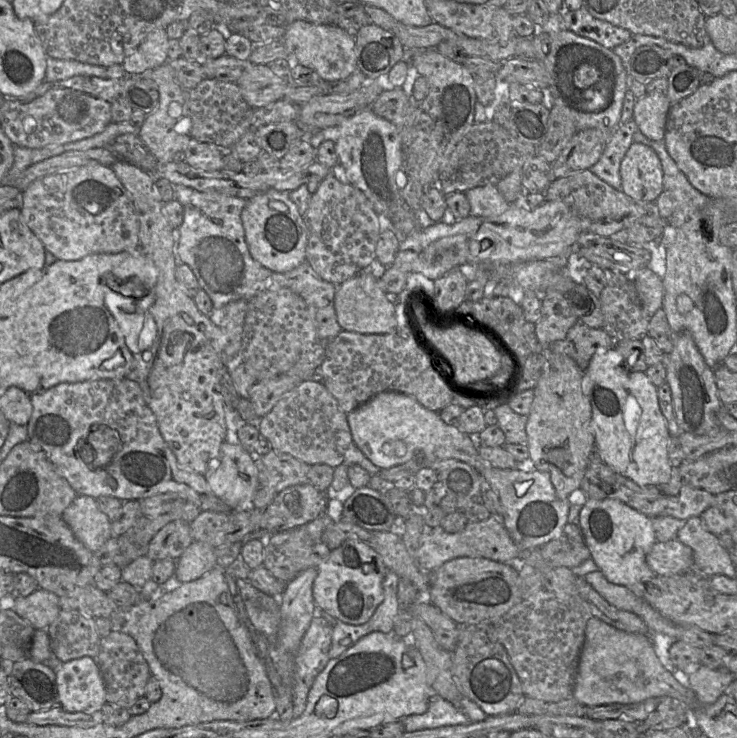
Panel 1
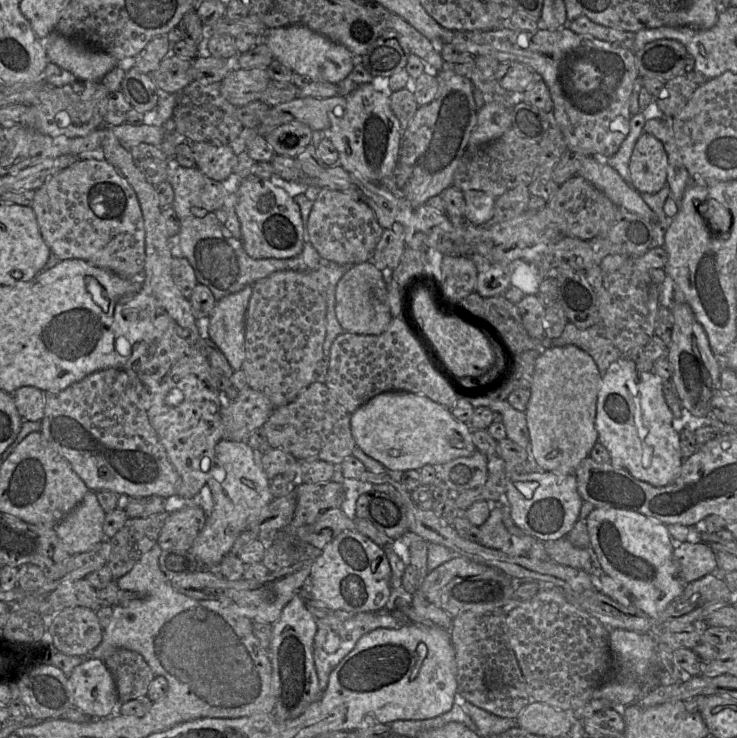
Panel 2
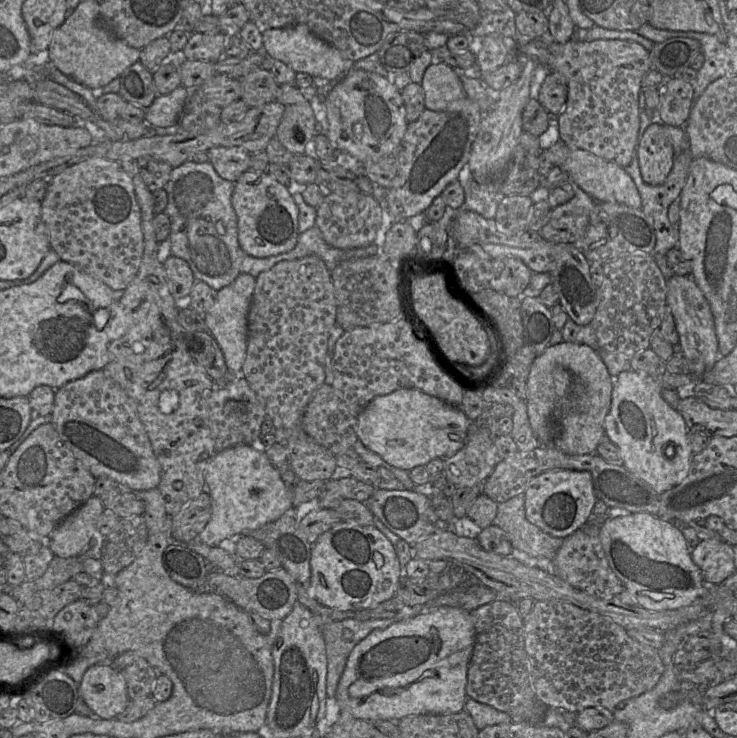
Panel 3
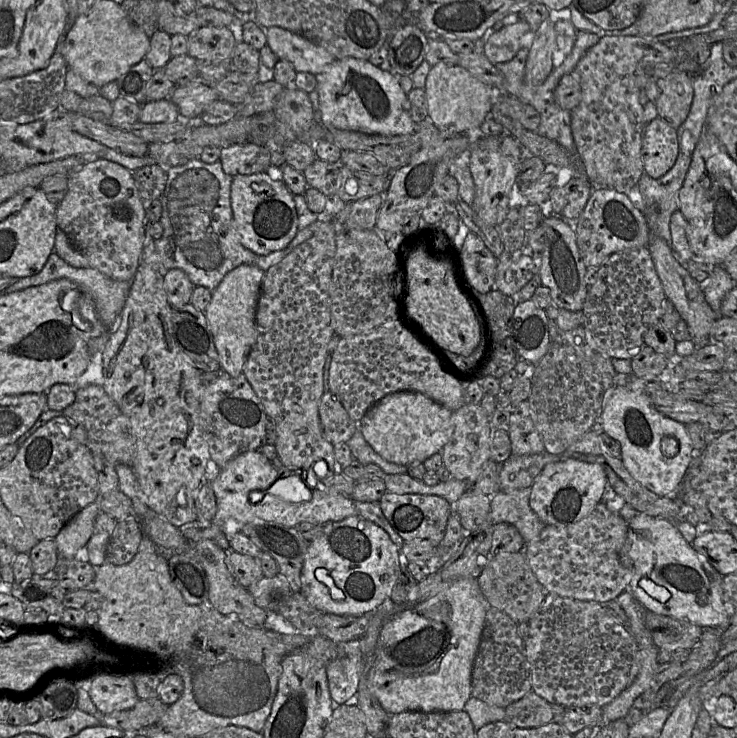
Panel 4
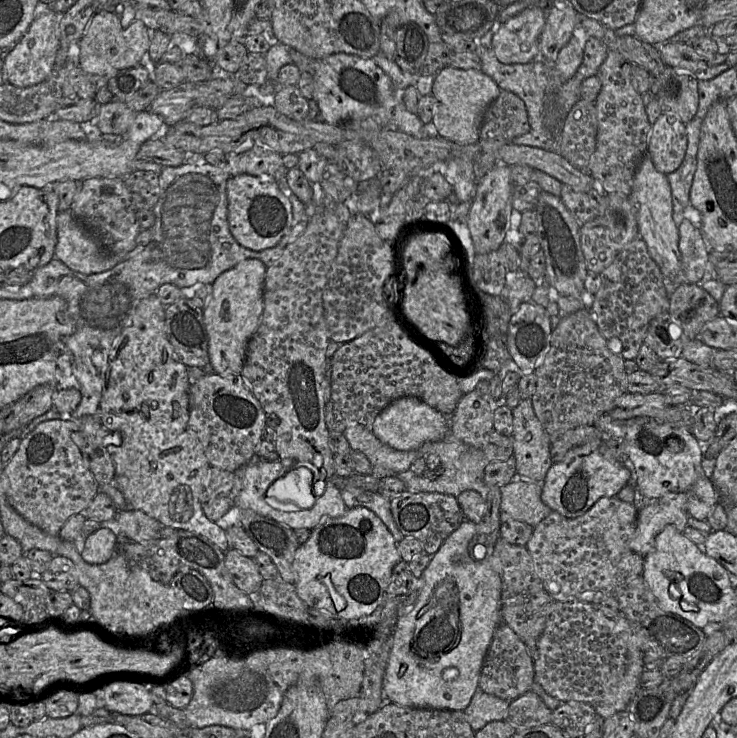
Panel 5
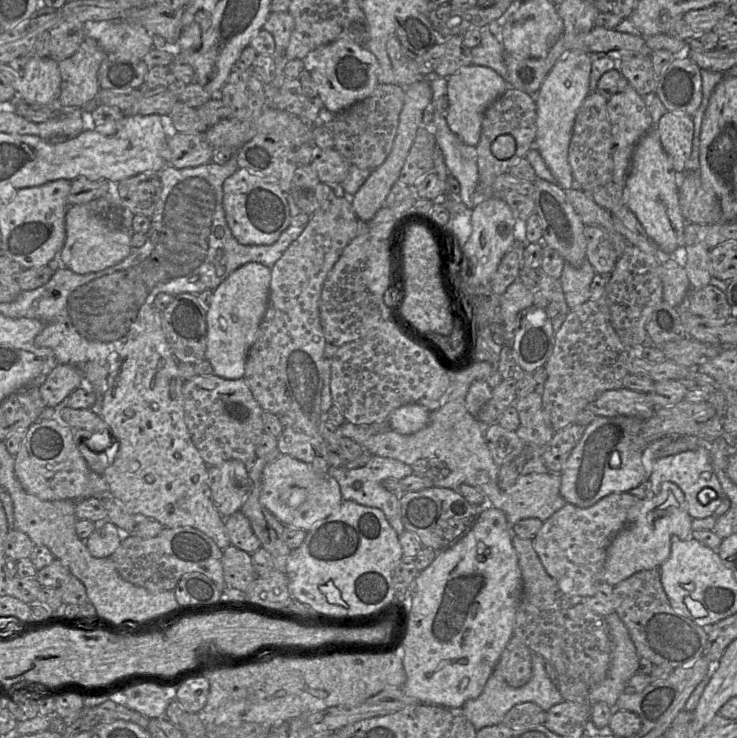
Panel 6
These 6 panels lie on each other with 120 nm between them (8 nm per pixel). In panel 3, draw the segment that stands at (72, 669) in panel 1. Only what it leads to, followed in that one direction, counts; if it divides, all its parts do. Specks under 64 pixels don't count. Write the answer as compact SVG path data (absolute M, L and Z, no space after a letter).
M112 664L88 668L79 685L79 696L101 719L116 718L130 701L125 679Z

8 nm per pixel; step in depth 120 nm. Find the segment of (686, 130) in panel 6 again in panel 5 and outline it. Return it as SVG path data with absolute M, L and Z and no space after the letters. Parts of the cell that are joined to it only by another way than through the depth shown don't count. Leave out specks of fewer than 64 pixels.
M662 113L651 126L646 150L656 170L666 175L676 171L686 149L686 124L675 116Z

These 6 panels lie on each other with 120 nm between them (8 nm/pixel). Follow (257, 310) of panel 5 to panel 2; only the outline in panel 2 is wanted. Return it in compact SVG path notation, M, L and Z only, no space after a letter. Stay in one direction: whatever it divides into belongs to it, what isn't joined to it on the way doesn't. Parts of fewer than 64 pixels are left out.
M252 285L216 302L208 319L199 319L200 333L207 336L225 355L232 369L242 369L245 357L245 320Z

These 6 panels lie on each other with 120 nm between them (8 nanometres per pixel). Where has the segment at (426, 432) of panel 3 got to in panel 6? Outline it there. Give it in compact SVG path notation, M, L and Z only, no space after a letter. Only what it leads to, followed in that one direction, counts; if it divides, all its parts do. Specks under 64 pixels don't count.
M408 403L394 409L387 418L387 423L394 431L409 435L424 428L430 418L430 411L425 407Z

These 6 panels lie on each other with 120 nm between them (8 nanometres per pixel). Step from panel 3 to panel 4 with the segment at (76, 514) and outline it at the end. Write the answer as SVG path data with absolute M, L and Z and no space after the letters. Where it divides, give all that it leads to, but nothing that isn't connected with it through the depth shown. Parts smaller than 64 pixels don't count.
M95 501L73 516L53 539L58 554L63 559L73 559L76 552L86 546L94 533L99 506Z

